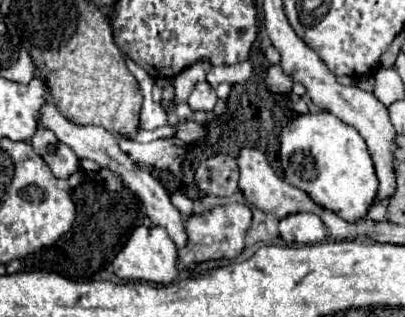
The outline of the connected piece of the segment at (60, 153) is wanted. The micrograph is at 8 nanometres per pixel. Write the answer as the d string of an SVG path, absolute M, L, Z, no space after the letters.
M39 127L39 131L33 135L33 139L29 143L35 149L35 153L41 155L41 159L49 165L49 169L53 171L55 177L67 179L69 175L79 171L77 155L73 153L71 147L61 143L53 131Z

